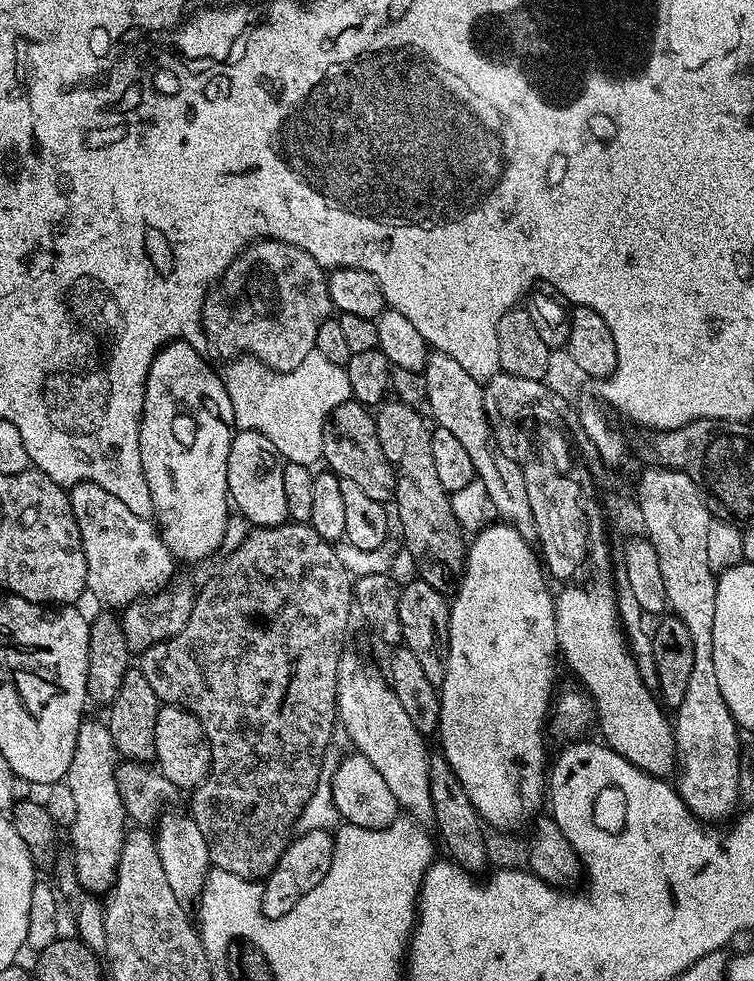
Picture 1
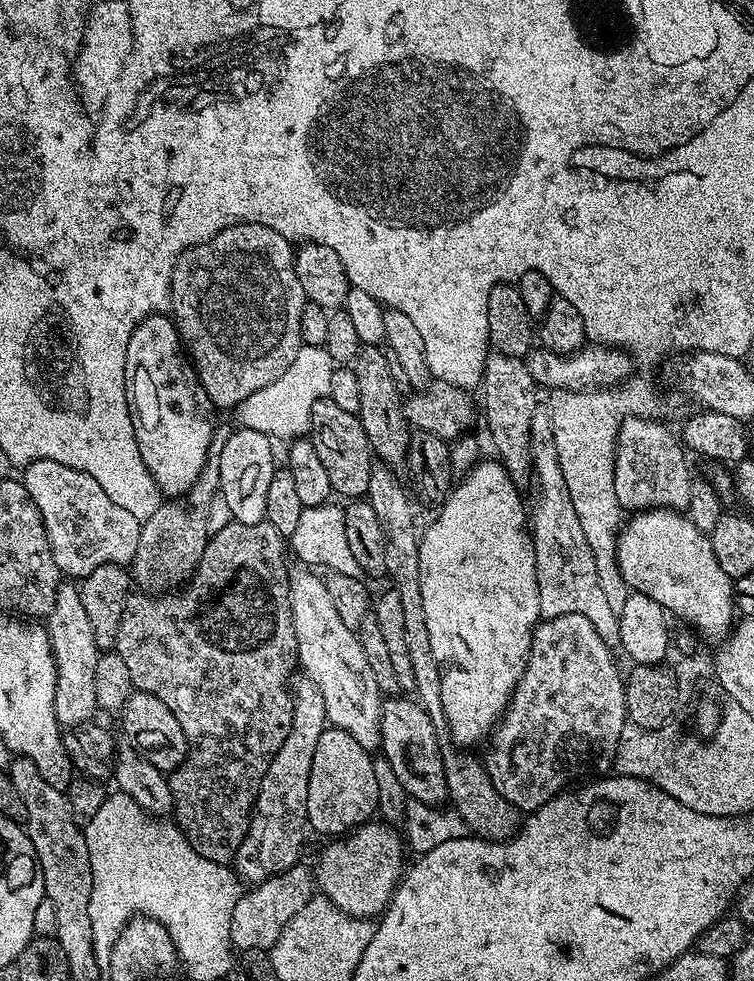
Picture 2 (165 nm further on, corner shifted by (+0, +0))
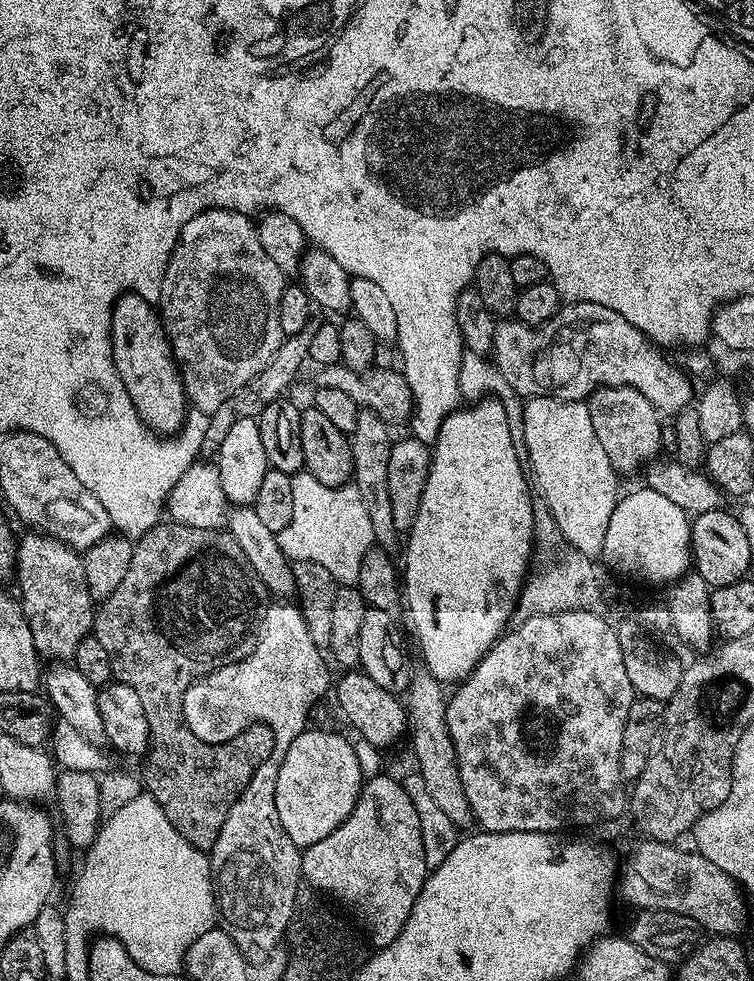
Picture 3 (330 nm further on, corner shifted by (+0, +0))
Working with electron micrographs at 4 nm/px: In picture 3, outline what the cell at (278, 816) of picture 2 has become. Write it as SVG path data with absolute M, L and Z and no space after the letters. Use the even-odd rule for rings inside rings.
M292 602L274 603L278 604L269 603L259 617L259 632L251 654L195 680L186 690L182 702L184 721L191 732L200 734L210 731L212 720L244 720L240 722L262 722L274 734L272 753L268 760L254 770L248 784L240 791L240 797L236 799L234 806L230 806L230 814L226 814L226 822L222 822L222 830L210 849L219 923L239 948L257 948L260 954L269 953L279 945L276 944L279 940L281 943L285 939L288 924L292 921L296 889L302 884L301 849L297 848L294 842L290 842L286 830L282 830L282 822L278 822L278 806L274 806L278 766L282 766L282 758L286 758L290 742L294 742L294 738L298 738L298 734L302 734L309 727L308 711L312 708L312 701L327 692L329 695L330 692L328 668L324 665L325 653L316 645L314 638L310 638L310 630L306 630L304 615L299 607Z

